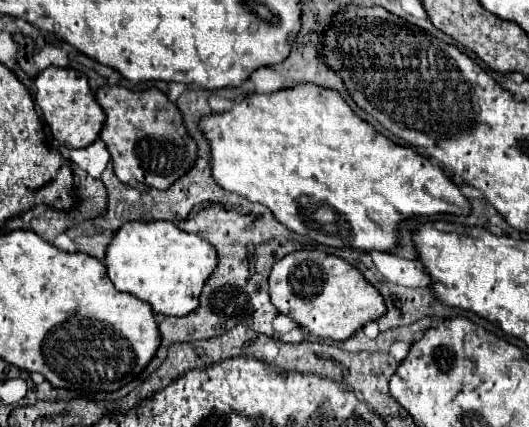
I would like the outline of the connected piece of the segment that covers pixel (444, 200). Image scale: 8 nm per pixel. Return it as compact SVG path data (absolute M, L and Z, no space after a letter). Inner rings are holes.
M295 84L293 88L283 88L271 94L247 94L241 102L233 104L233 110L227 112L213 112L209 116L203 116L199 120L199 130L203 132L203 136L209 142L209 168L211 168L211 176L215 180L215 184L219 184L221 188L225 188L227 192L235 192L243 198L247 198L249 202L257 202L267 206L273 216L291 232L305 236L309 240L315 240L319 244L325 246L335 246L335 248L343 248L343 246L351 246L357 250L381 250L381 252L389 252L395 248L397 242L397 224L401 220L405 220L411 214L469 214L469 202L467 198L459 192L459 186L455 186L451 182L449 176L443 174L443 168L433 166L425 156L417 154L413 148L409 146L399 146L393 144L391 140L387 140L385 136L381 136L373 126L369 126L367 122L363 122L361 118L357 118L353 114L353 110L343 102L343 98L329 88L317 86L317 84Z

